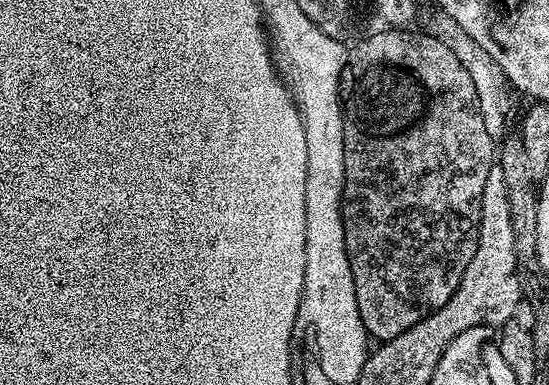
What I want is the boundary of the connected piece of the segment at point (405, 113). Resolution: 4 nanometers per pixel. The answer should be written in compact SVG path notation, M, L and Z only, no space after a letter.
M384 30L358 42L347 52L347 67L341 73L341 98L343 101L343 166L345 185L341 195L341 221L343 238L347 246L347 258L351 262L351 278L355 278L355 302L359 302L359 318L374 341L394 340L419 322L423 322L435 310L442 308L452 298L455 290L467 274L467 266L475 258L475 250L481 235L481 203L483 186L487 174L495 166L494 133L484 125L484 114L480 112L475 82L441 39L433 35L408 36L405 30Z

